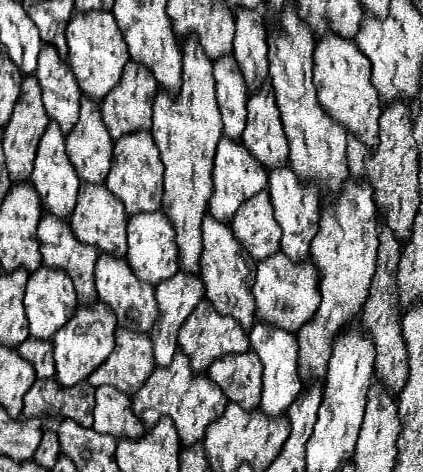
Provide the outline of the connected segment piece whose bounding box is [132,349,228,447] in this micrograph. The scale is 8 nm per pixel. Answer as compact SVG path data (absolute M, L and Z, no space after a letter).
M176 351L174 359L168 367L156 367L138 393L132 395L132 409L144 421L146 429L154 427L162 415L170 415L182 439L182 445L188 447L204 437L204 429L208 423L218 419L228 405L224 391L220 391L218 383L214 383L206 371L192 373L190 355L184 351Z

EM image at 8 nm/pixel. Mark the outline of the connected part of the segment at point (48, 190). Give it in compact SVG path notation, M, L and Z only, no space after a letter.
M50 123L46 127L46 133L40 139L30 181L34 183L44 209L48 207L48 211L52 211L54 215L64 217L64 219L70 217L70 211L74 211L74 207L76 207L80 179L78 179L78 173L74 171L74 167L70 165L70 159L66 155L66 135L62 135L62 129L58 127L58 123Z

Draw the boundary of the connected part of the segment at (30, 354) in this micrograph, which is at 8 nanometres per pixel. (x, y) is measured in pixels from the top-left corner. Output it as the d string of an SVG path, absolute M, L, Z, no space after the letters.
M28 337L24 343L18 345L18 353L34 365L38 379L54 375L54 345L52 345L52 341L38 343L38 339Z

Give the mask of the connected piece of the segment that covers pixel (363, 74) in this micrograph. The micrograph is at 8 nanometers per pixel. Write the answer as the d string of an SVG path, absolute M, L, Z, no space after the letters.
M324 35L314 51L314 85L318 87L318 101L328 115L344 123L348 131L358 135L368 149L378 147L378 119L382 103L378 89L372 85L372 67L352 39L338 39L338 35Z

